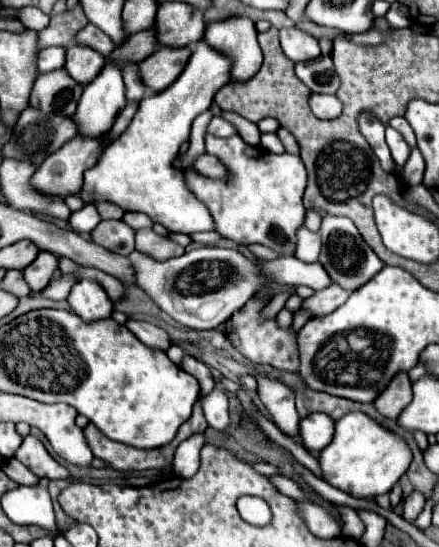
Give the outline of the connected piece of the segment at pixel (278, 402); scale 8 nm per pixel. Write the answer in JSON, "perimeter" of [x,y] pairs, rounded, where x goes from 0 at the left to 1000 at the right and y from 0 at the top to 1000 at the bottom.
{"perimeter":[[[585,689],[590,700],[590,726],[599,733],[599,740],[613,748],[613,755],[622,759],[631,781],[663,795],[667,803],[677,803],[677,781],[681,781],[683,762],[672,740],[672,715],[640,700],[640,697],[622,697],[622,693],[595,693]]]}

